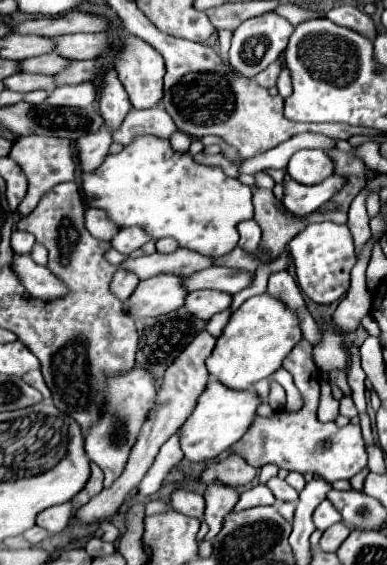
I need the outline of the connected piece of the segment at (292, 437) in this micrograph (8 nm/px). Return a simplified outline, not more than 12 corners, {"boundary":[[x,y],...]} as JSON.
{"boundary":[[307,340],[283,360],[303,406],[255,422],[229,454],[327,482],[367,466],[361,428],[319,422]]}

